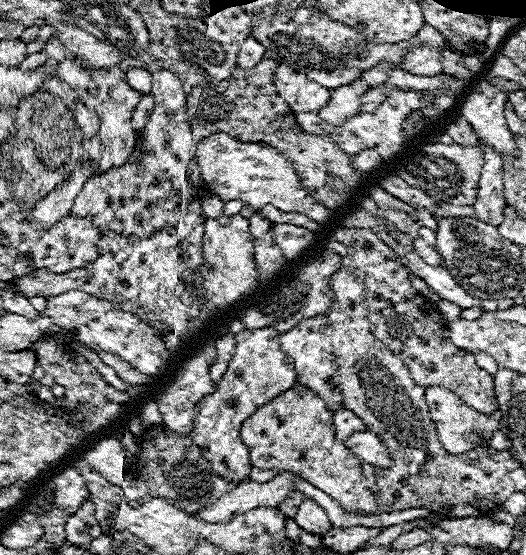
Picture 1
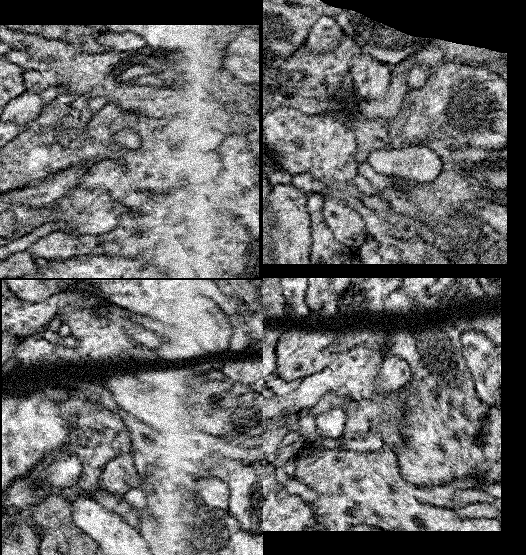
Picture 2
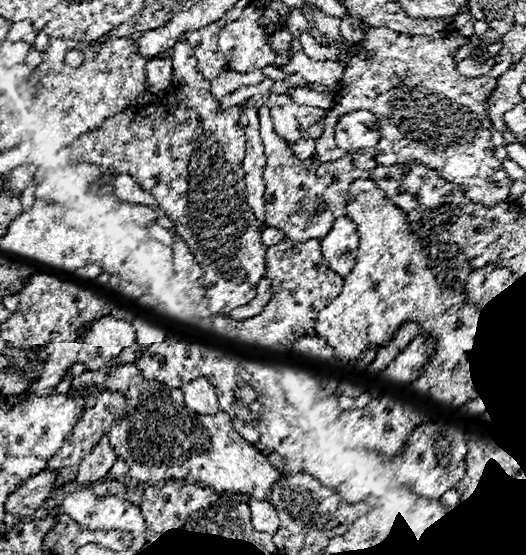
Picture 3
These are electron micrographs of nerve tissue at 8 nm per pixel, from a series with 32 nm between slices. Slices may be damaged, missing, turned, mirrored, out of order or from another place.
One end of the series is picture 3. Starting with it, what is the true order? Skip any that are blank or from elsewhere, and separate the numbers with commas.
3, 2, 1

